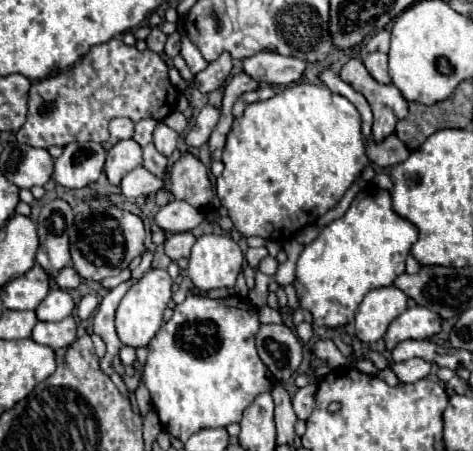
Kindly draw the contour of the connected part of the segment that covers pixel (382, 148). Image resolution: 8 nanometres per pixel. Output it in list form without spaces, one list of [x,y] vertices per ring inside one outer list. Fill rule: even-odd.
[[[392,134],[390,138],[386,138],[380,144],[366,142],[366,154],[370,156],[370,160],[374,164],[384,168],[384,166],[394,166],[398,162],[404,162],[410,152],[408,152],[406,144],[396,134]]]

